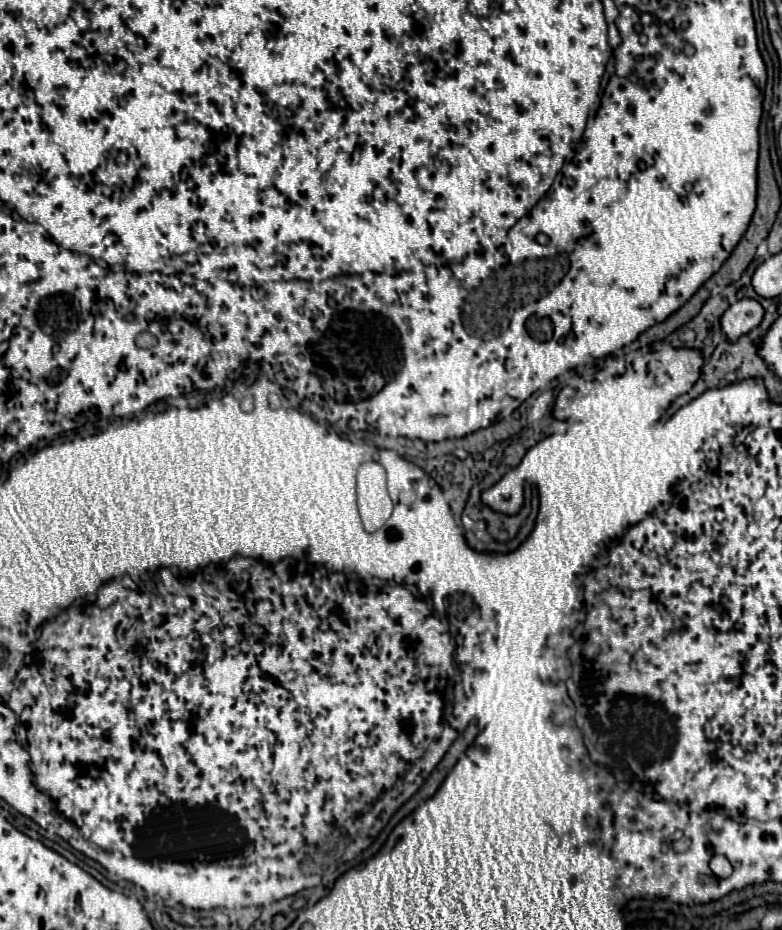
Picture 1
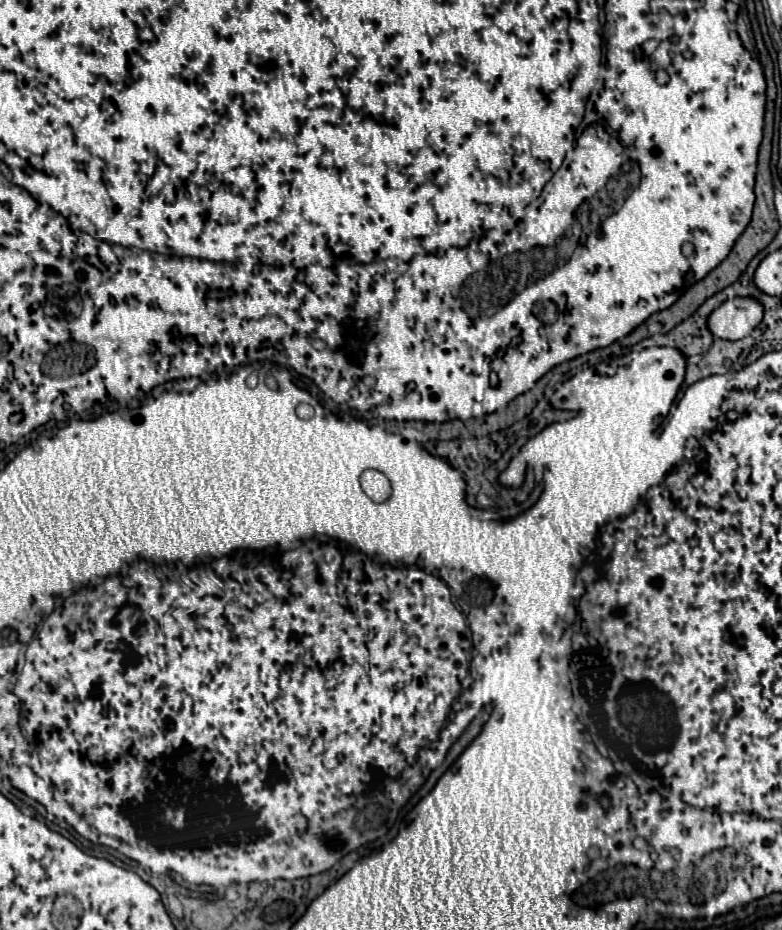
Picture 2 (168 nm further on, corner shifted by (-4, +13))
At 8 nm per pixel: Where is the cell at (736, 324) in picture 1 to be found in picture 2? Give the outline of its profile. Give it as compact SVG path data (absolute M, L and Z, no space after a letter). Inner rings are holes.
M745 296L745 298L731 298L723 302L717 310L709 316L709 330L713 336L723 340L739 340L747 336L763 318L761 302Z

